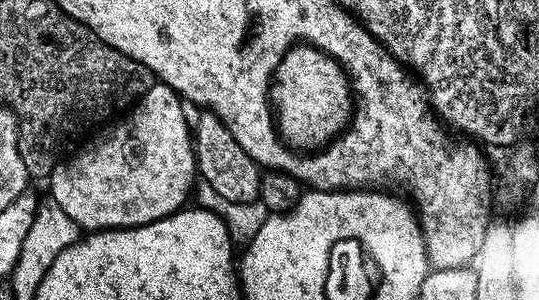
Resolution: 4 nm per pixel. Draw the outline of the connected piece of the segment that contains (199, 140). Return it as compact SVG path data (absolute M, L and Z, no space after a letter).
M206 109L201 112L199 120L192 124L192 142L194 145L194 162L201 182L212 185L220 197L233 203L252 203L259 198L262 178L260 168L236 145L236 137L228 133L228 129L220 117Z

